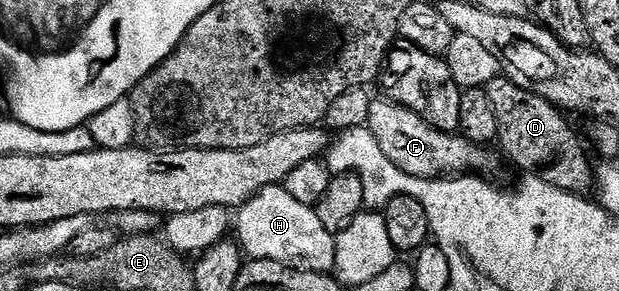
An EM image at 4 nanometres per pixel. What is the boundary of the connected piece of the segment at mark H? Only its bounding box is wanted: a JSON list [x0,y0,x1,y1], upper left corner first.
[233,185,335,274]

